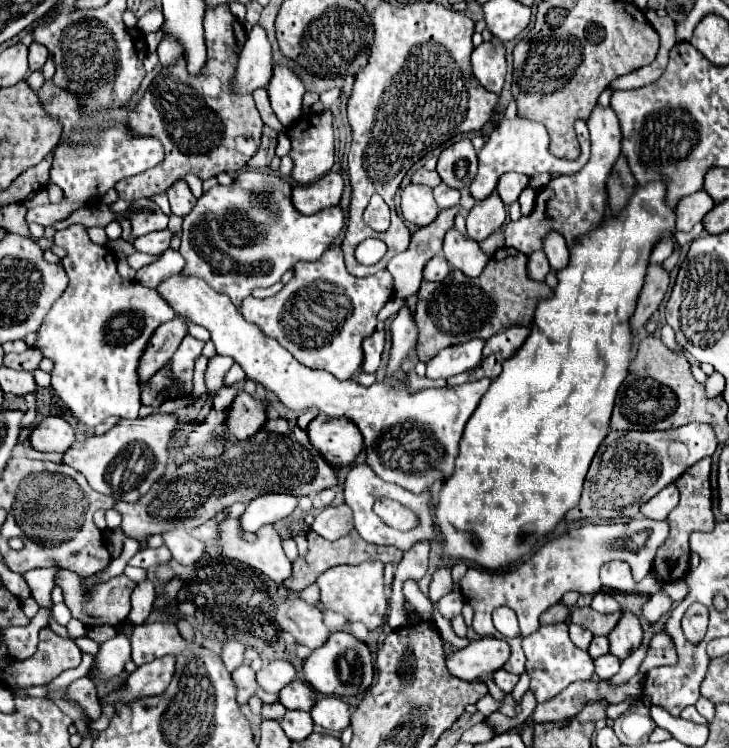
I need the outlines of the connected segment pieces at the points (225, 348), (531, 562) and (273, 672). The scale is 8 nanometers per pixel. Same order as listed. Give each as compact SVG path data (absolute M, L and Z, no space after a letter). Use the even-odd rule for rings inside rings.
M183 273L171 275L157 285L157 291L177 317L189 319L209 329L217 353L233 357L249 379L275 393L285 403L285 407L297 411L315 409L329 417L345 415L353 419L365 439L367 463L383 481L395 483L411 493L421 493L435 481L445 481L451 477L465 423L477 409L483 393L491 385L491 379L479 379L457 387L423 389L417 393L407 389L407 373L401 369L395 373L399 385L377 381L371 387L363 387L353 379L339 381L327 371L309 369L297 363L295 357L275 339L261 333L257 325L245 321L241 311L231 303L227 295L213 291L199 277Z
M635 517L635 519L629 519L625 523L613 523L613 525L583 525L579 529L571 529L571 531L547 541L531 559L527 559L525 563L521 563L519 567L515 567L511 571L503 571L503 573L487 571L487 573L483 573L481 569L475 569L475 567L467 569L467 573L459 581L459 587L461 587L463 599L475 611L475 617L473 617L475 633L481 635L481 637L501 639L499 631L495 629L495 625L491 621L491 613L501 605L507 605L517 613L519 627L521 627L521 637L525 637L529 633L535 633L539 629L539 615L545 609L549 609L551 605L555 605L557 601L561 601L561 597L567 591L579 591L581 595L599 593L599 569L601 569L601 565L605 565L609 561L615 561L615 559L627 561L631 565L631 569L633 569L635 581L641 581L651 571L653 557L655 557L657 549L661 547L661 543L665 541L667 533L669 533L667 521L651 521L651 519L645 519L645 517Z
M271 661L257 673L257 683L269 693L279 693L295 677L295 667L289 661Z

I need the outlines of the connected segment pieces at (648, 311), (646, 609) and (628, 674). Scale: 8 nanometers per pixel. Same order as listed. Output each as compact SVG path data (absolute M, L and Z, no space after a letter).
M649 265L645 285L641 291L641 297L637 301L635 315L631 317L631 327L633 331L645 327L649 317L659 309L665 293L669 287L669 273L663 269L663 265Z
M659 589L657 593L653 593L645 601L645 605L643 605L643 617L645 617L645 621L649 625L655 625L665 613L671 611L671 607L673 607L673 601L669 599L669 595L663 589Z
M643 643L643 645L637 647L627 659L623 659L619 673L617 673L609 683L611 683L611 685L621 685L621 683L629 681L629 679L639 671L639 667L641 667L641 663L643 663L643 659L645 659L645 655L647 655L647 649L649 649L649 643Z

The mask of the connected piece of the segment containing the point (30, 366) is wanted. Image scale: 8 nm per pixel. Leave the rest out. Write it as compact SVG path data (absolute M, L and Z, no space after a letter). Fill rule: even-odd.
M27 349L25 353L9 353L5 355L5 365L11 367L11 369L25 369L25 371L35 371L41 363L41 353L33 351L33 349Z

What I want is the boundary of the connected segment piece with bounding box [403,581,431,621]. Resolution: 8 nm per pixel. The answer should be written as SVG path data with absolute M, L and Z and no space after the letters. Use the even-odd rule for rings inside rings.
M407 581L403 593L405 593L407 603L409 603L415 611L419 611L419 613L423 615L423 619L431 621L431 601L427 599L427 595L423 595L423 593L419 591L417 583L415 583L415 581Z

